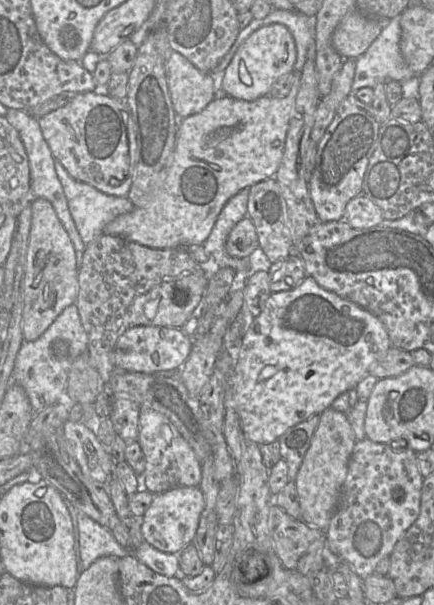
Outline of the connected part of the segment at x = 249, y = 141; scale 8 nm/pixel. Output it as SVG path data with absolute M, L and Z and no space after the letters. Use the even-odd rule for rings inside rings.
M294 72L294 80L290 92L283 98L272 98L270 96L263 96L254 101L238 100L225 94L218 94L201 112L190 115L181 119L176 130L176 142L174 152L166 167L158 173L151 182L151 192L144 195L140 200L139 206L126 214L116 217L109 222L103 229L103 234L117 235L128 240L137 242L143 246L154 249L167 249L185 246L203 245L210 235L212 228L216 222L218 215L227 201L244 188L250 188L256 183L264 181L268 178L274 177L277 172L284 152L286 135L289 128L291 113L295 103L295 99L300 86L300 72Z

